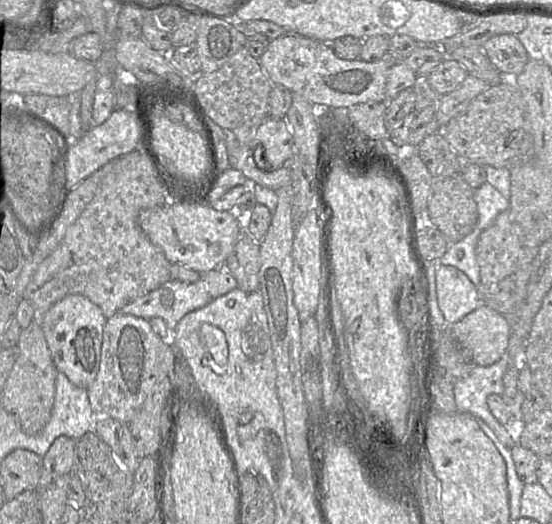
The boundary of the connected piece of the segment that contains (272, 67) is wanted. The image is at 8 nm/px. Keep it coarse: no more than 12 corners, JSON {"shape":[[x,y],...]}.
{"shape":[[297,33],[259,62],[318,108],[386,101],[395,60],[344,60]]}

